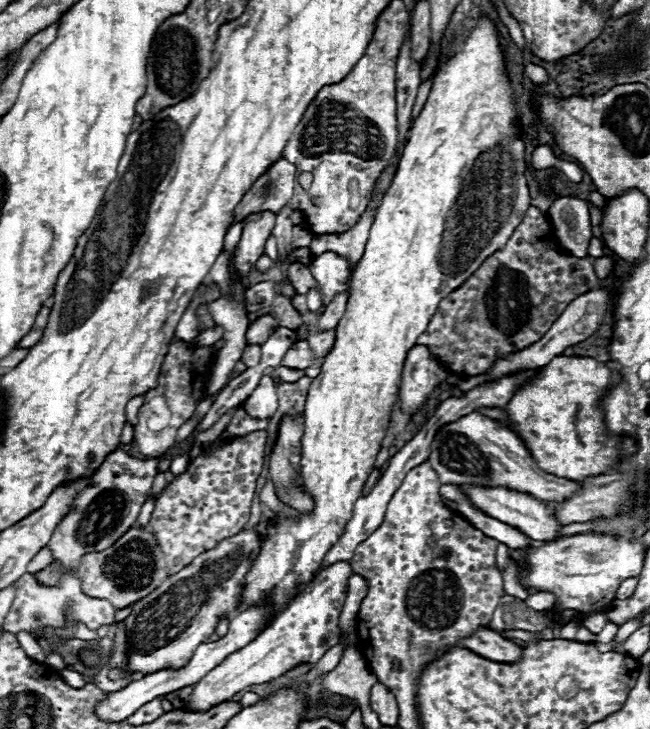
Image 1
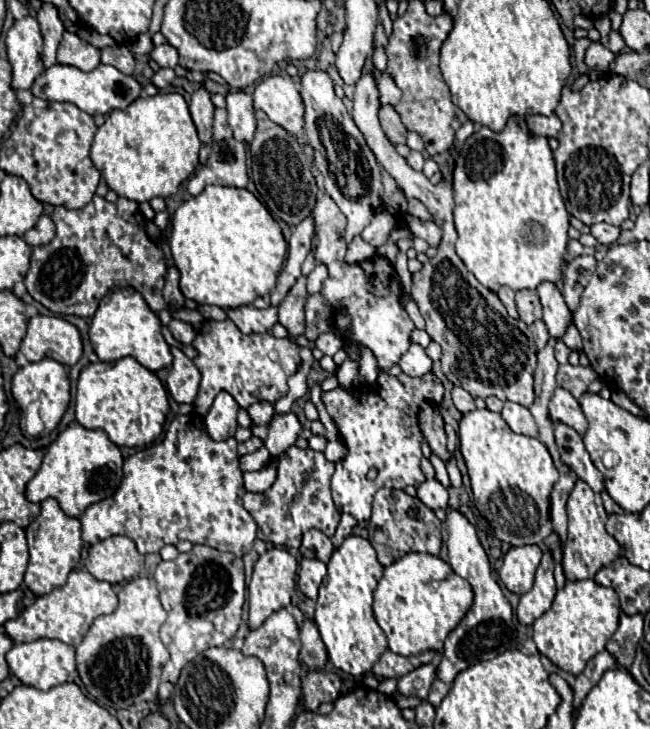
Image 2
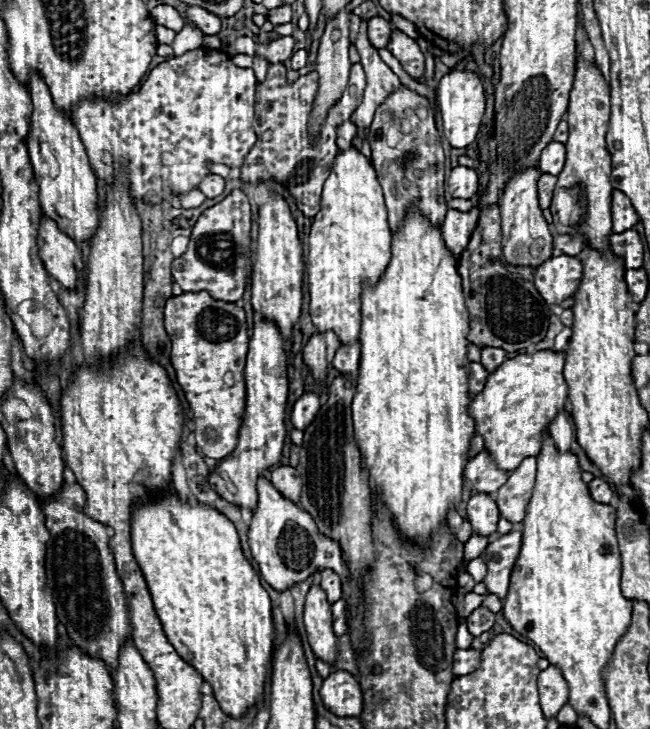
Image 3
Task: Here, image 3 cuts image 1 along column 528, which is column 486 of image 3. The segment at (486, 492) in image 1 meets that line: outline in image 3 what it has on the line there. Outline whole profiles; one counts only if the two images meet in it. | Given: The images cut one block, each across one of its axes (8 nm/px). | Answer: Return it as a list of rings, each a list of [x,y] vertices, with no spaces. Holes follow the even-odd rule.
[[[488,494],[472,496],[468,500],[466,512],[468,512],[468,520],[472,524],[474,534],[488,538],[496,532],[496,524],[500,520],[500,514],[498,514],[496,502]]]

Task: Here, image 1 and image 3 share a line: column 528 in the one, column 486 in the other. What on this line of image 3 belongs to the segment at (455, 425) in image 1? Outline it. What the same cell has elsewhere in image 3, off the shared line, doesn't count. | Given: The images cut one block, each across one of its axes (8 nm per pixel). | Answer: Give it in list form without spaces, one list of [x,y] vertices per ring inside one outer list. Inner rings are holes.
[[[484,450],[466,464],[464,478],[476,492],[496,494],[498,488],[508,480],[508,472],[498,470],[488,452]]]

